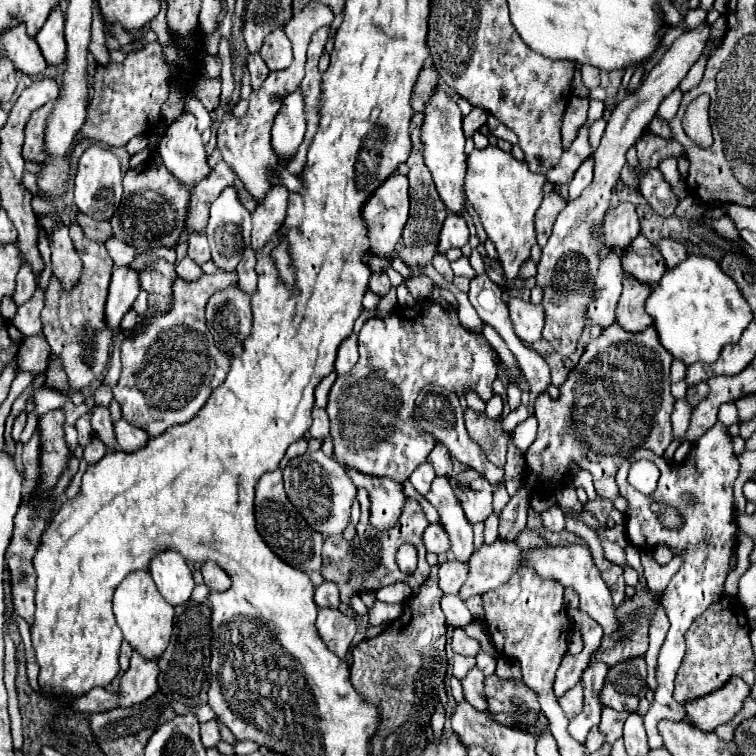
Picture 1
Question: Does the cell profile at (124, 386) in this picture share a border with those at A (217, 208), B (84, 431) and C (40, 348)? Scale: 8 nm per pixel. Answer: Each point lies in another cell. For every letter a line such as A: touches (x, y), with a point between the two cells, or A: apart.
A: touches (227, 270)
B: apart
C: apart

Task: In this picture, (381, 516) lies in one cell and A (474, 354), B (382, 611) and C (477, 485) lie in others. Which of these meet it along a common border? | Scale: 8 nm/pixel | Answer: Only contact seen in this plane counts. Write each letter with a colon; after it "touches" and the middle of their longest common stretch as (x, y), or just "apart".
A: touches (372, 475)
B: apart
C: apart

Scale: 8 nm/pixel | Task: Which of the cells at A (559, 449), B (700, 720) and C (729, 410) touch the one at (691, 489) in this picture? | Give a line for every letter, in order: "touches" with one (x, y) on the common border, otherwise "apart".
A: touches (627, 458)
B: touches (684, 712)
C: touches (721, 423)

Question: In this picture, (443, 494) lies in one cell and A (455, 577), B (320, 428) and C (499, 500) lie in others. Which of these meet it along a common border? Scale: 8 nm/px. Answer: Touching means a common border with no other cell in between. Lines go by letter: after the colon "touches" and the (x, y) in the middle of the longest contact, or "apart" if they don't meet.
A: touches (457, 560)
B: apart
C: apart

